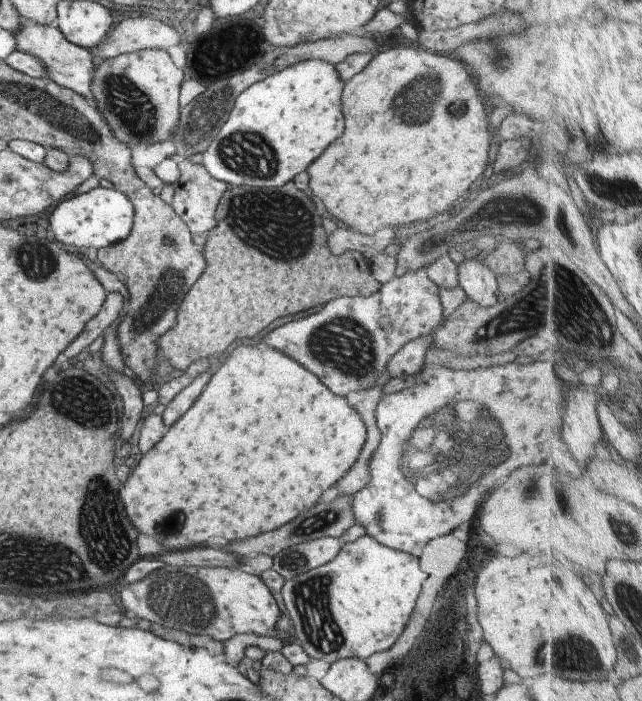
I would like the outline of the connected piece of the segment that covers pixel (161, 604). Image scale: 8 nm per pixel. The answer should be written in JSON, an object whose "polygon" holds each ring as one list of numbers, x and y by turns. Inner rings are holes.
{"polygon":[[167,565,135,583,127,583,120,598,122,612,128,618,158,622,196,636,212,636,222,643,234,634,283,635,276,630,281,616,276,600,260,574,247,569]]}

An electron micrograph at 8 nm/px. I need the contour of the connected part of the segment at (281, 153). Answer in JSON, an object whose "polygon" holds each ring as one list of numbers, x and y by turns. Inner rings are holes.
{"polygon":[[310,59,251,84,236,98,228,122,203,152,204,168,216,179,232,187,278,188,304,172,336,138,344,132,343,88,345,82,334,64]]}

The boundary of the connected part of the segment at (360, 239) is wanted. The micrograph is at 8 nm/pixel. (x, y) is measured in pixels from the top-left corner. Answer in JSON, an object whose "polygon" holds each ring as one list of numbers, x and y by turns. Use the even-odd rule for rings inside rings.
{"polygon":[[338,228,330,234,328,246,330,246,330,252,334,256,341,256,346,251,358,251,367,258,372,253,372,248,378,248,380,242,384,244,387,240,388,236,385,237,381,229,377,230,373,236,369,236,368,234]]}

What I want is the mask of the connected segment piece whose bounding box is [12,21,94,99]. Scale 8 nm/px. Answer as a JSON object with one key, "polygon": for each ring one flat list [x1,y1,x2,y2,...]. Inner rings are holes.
{"polygon":[[23,21,22,28,12,32,12,36,16,38,16,51,26,52,36,56,48,72,48,78,56,84,70,88,77,92,80,96,92,99,90,92,90,80,92,80,92,72,94,65,92,64,92,54,88,49,72,44,60,32,60,29,55,25,41,25,32,23,31,21]]}

